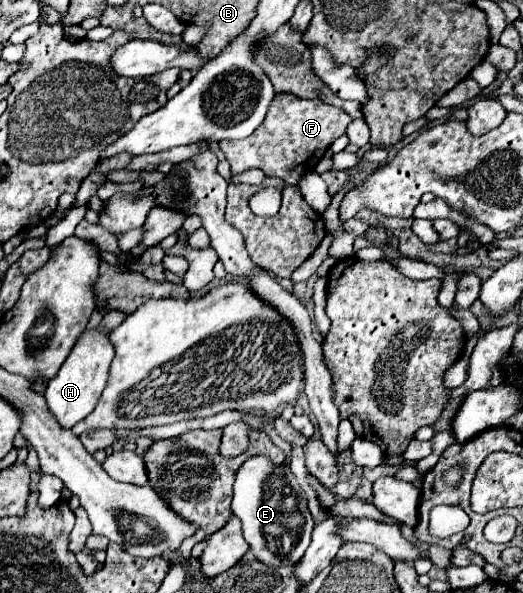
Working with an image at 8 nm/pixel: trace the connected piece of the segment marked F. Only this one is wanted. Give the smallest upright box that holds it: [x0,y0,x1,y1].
[218,94,352,186]

